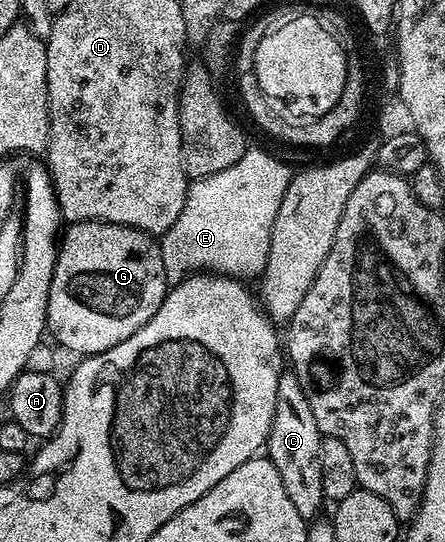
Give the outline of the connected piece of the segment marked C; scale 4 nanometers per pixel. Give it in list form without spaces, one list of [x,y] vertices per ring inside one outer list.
[[[292,373],[281,374],[275,401],[275,417],[267,444],[267,457],[273,462],[275,469],[279,469],[279,477],[283,477],[283,489],[287,489],[287,497],[291,497],[291,505],[295,505],[299,517],[306,521],[318,518],[322,514],[321,503],[326,502],[319,473],[319,445],[322,438],[321,430],[315,425],[311,405],[307,405],[303,385],[299,385]]]

